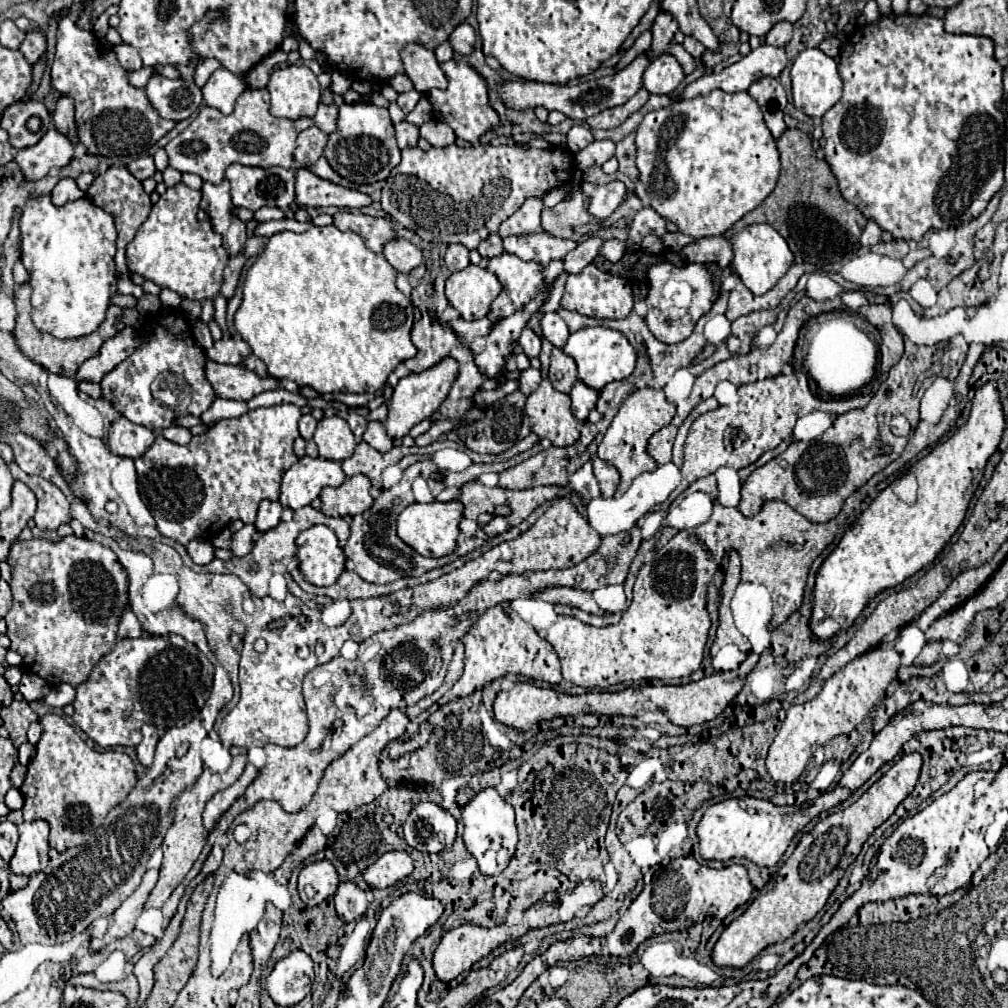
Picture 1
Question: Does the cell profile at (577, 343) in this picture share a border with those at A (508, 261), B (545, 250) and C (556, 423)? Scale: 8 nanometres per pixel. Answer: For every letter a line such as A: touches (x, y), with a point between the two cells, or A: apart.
A: apart
B: apart
C: apart

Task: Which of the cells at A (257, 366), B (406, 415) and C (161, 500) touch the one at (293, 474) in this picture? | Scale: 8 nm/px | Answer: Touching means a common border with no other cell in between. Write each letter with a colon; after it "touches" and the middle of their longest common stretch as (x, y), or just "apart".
A: apart
B: apart
C: touches (282, 477)

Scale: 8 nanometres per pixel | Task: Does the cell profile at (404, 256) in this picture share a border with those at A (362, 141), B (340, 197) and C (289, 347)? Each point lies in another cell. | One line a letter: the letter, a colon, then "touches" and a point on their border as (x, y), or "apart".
A: apart
B: apart
C: touches (389, 263)

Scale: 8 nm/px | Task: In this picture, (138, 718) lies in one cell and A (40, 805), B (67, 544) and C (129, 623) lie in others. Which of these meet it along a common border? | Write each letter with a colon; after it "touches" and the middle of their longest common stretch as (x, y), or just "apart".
A: touches (74, 725)
B: touches (96, 663)
C: touches (130, 637)

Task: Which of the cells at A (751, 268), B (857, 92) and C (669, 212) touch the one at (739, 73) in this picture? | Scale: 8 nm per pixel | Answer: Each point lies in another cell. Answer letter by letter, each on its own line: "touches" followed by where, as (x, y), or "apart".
A: apart
B: apart
C: touches (714, 89)

